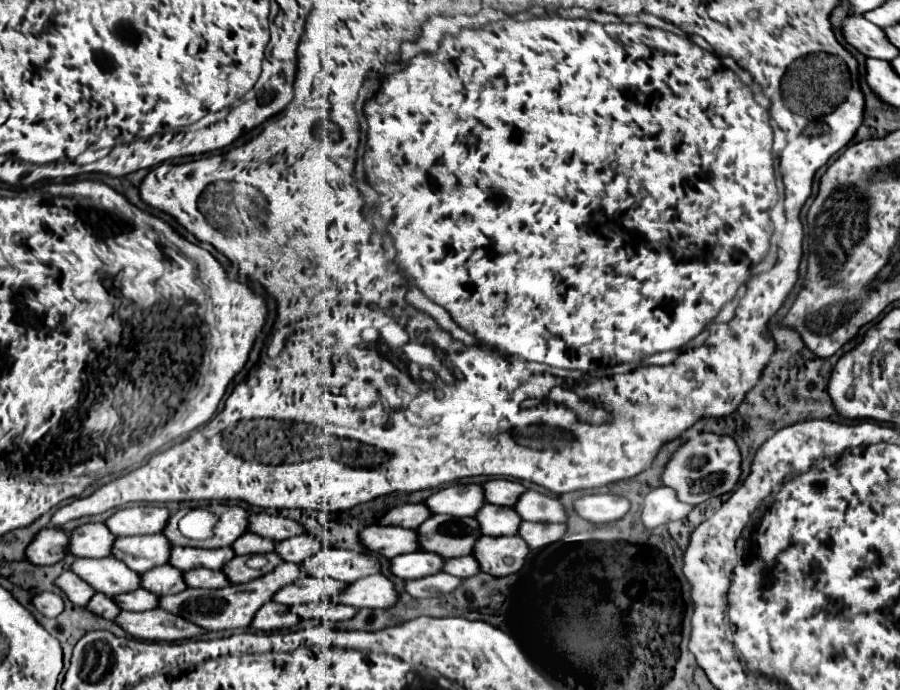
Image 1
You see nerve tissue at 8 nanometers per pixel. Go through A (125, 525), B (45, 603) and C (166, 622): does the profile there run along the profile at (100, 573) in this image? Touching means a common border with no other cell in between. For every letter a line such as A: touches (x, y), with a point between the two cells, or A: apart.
A: apart
B: apart
C: apart

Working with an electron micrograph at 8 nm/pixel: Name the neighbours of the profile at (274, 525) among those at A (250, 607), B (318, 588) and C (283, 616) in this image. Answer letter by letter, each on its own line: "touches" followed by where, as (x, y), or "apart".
A: apart
B: apart
C: apart

